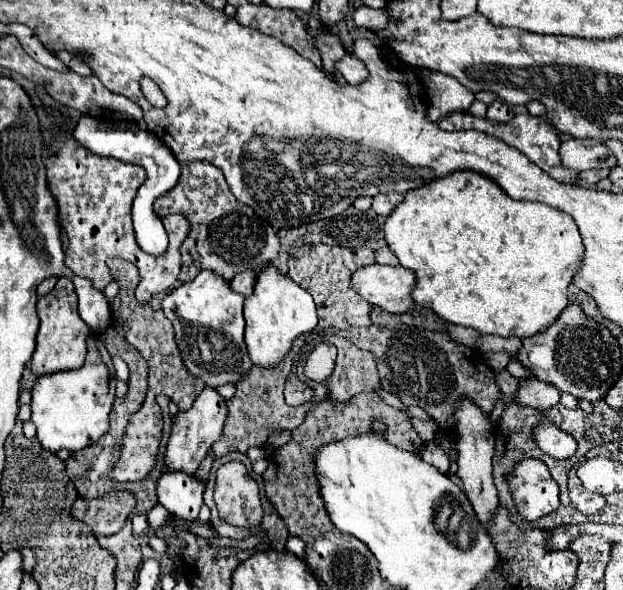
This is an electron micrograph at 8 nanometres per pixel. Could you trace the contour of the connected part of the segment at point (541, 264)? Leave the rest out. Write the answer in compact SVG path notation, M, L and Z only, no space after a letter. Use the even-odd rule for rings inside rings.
M472 170L450 172L448 176L442 176L440 180L432 180L432 182L428 182L428 184L424 184L412 192L406 192L404 200L398 204L398 208L388 216L388 220L384 224L384 238L390 246L390 250L400 260L400 264L404 268L414 270L414 274L416 274L416 288L412 292L412 298L416 304L434 310L446 322L466 326L466 328L476 328L482 334L498 334L504 338L508 338L508 336L520 336L520 338L534 336L542 328L556 322L556 318L568 306L568 294L566 292L568 292L568 286L572 284L576 272L580 270L582 256L584 256L584 246L582 246L580 232L576 230L576 222L566 212L560 212L558 208L552 208L552 206L546 206L540 202L512 200L506 196L504 190L500 190L500 186L494 180L490 180L488 176L484 176L480 172L472 172Z

